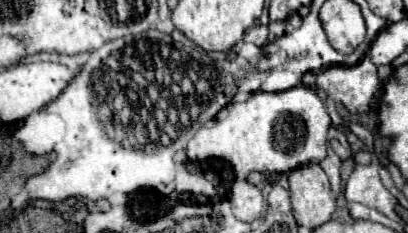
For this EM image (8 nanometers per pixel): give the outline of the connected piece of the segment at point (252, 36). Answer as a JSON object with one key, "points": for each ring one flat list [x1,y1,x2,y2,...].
{"points":[[257,24,257,26,251,26,247,32,245,32,245,42,253,42,253,44,257,44,259,48,261,46,265,46,267,44,267,36,269,36,269,30,267,30,267,26,261,26,261,24]]}

